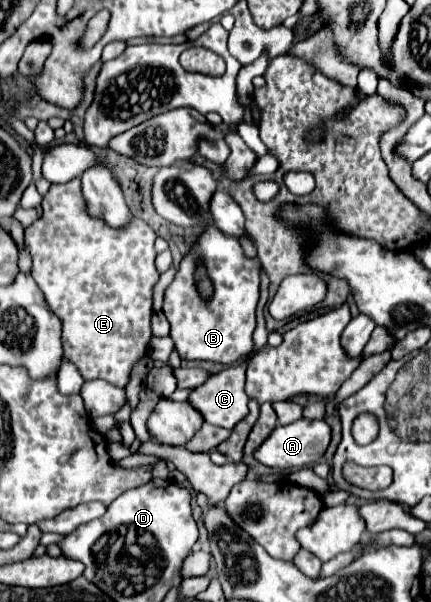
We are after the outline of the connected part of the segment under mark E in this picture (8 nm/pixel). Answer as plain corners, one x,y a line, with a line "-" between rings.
81,180
67,184
53,184
43,198
43,216
25,230
27,248
31,250
33,268
31,276
43,290
49,308
63,324
63,350
65,358
77,364
85,380
101,378
119,388
129,382
131,366
141,360
151,340
151,314
153,314
153,286
159,280
155,268
155,238
157,234
137,220
129,230
113,230
97,218
85,214
85,202
81,198

